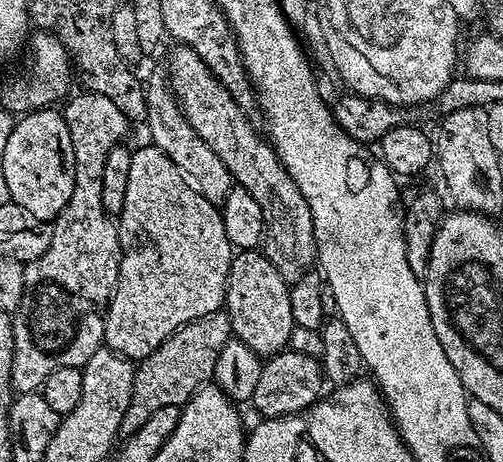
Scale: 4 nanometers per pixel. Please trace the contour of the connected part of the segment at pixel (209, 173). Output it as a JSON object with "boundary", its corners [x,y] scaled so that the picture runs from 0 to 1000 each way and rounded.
{"boundary":[[[316,156],[304,162],[300,177],[296,169],[288,193],[292,199],[288,279],[300,288],[298,314],[320,320],[320,329],[328,329],[328,338],[336,338],[344,355],[352,355],[352,372],[368,381],[368,398],[376,398],[384,416],[400,416],[408,433],[441,442],[447,424],[455,424],[463,400],[455,364],[447,364],[447,355],[431,346],[431,329],[423,329],[423,320],[416,320],[416,312],[408,312],[400,294],[392,294],[376,260],[368,260],[368,251],[356,238],[356,223],[350,221],[348,206],[340,199],[340,180],[334,177],[330,158]]]}

